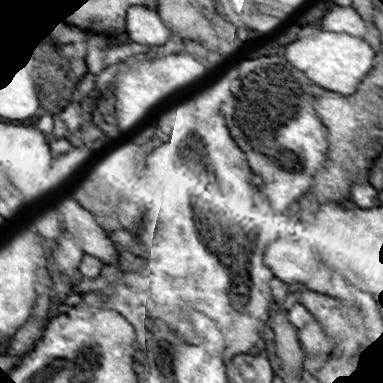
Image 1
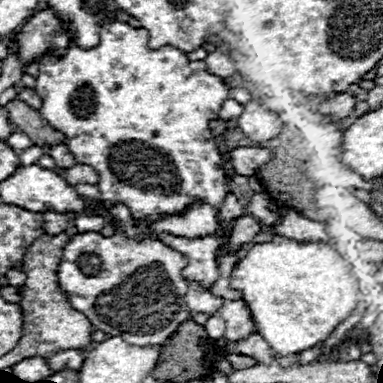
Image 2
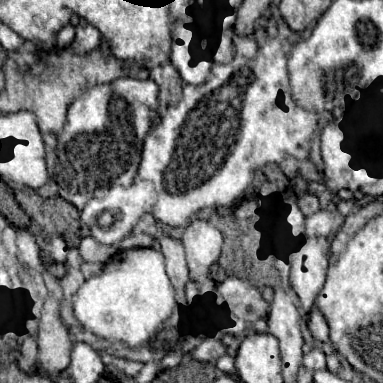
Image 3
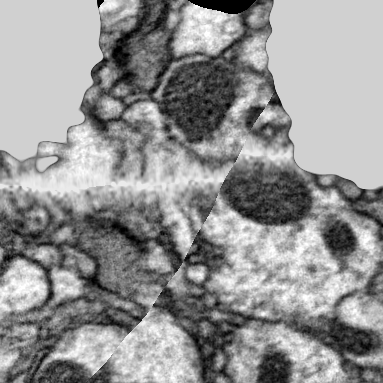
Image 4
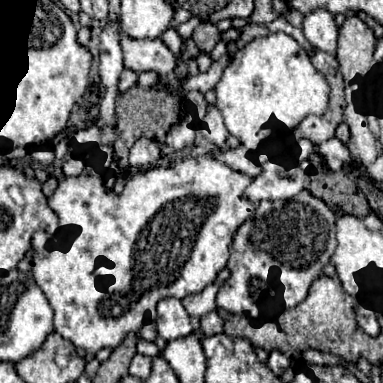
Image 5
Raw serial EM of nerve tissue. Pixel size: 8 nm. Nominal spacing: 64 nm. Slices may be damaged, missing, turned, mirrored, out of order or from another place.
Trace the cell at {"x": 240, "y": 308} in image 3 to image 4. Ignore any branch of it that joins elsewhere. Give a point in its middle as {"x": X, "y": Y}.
{"x": 82, "y": 209}

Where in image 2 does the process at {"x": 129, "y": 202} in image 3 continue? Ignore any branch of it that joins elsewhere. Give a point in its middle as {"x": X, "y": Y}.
{"x": 199, "y": 299}

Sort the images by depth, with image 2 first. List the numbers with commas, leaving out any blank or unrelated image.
2, 4, 5, 1, 3

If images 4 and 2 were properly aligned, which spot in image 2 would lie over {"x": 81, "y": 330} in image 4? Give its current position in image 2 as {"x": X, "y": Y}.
{"x": 323, "y": 88}

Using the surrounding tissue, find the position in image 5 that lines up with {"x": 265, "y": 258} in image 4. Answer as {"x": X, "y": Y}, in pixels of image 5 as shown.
{"x": 101, "y": 231}

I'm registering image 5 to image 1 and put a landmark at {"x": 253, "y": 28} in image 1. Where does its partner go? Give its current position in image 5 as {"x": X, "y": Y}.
{"x": 351, "y": 136}

